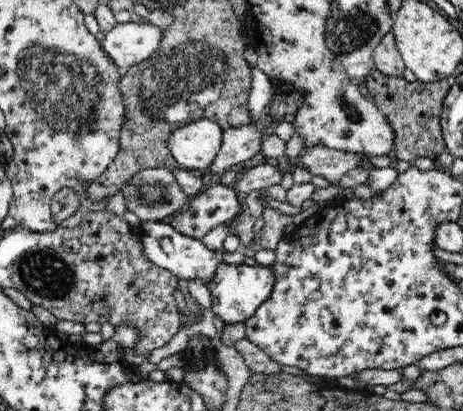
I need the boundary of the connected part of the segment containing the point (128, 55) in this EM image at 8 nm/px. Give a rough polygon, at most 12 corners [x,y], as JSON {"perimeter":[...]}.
{"perimeter":[[116,24],[100,44],[123,73],[157,51],[161,31]]}

